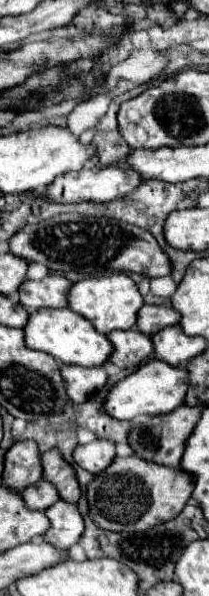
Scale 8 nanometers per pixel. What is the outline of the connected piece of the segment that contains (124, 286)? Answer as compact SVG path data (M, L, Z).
M110 273L102 277L82 279L70 289L70 309L86 317L100 333L110 333L114 329L134 329L138 321L138 311L144 299L136 283L126 273Z

